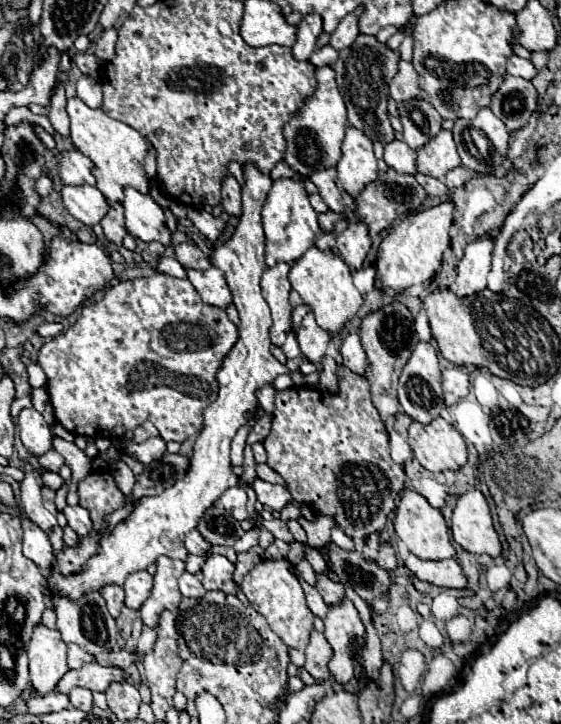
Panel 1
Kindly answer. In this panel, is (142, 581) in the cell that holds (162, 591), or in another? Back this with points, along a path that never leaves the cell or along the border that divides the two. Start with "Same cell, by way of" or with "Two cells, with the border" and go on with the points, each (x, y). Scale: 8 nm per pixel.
Two cells, with the border (139, 610), (140, 607), (142, 607), (142, 605), (146, 602), (146, 599), (148, 599), (148, 597), (150, 596), (150, 591), (153, 587), (154, 576)

